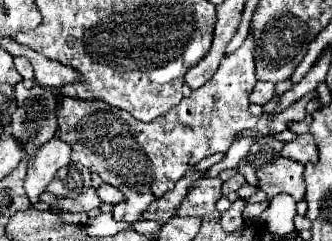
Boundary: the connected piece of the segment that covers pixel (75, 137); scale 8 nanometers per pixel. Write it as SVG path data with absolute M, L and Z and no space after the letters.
M250 30L244 44L234 54L222 58L216 74L204 86L148 124L138 122L124 110L110 108L100 100L60 100L56 110L56 136L70 144L72 162L84 164L90 172L98 174L106 184L116 186L124 194L124 202L116 204L112 212L116 220L130 224L140 220L142 212L162 194L172 190L198 160L216 152L228 152L240 130L256 126L258 118L248 112L248 98L258 82L254 70L254 46L254 32Z

